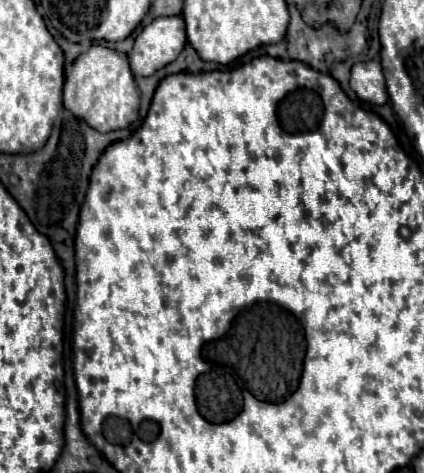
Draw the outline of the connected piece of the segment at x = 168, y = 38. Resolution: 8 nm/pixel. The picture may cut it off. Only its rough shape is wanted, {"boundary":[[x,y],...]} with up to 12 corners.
{"boundary":[[158,17],[136,37],[132,73],[154,75],[186,45],[182,17]]}

